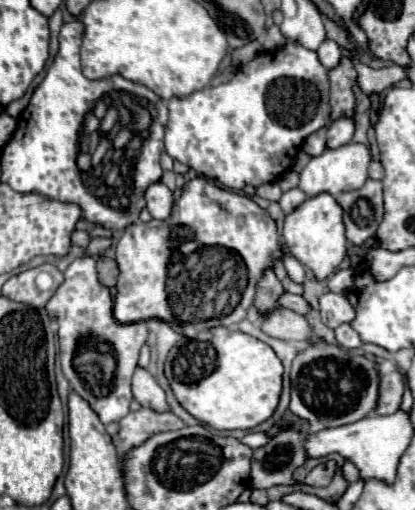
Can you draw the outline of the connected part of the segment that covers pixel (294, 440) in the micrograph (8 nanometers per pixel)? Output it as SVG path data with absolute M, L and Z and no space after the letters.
M284 429L272 437L260 449L254 449L250 483L256 489L284 485L292 481L294 469L304 465L306 433L296 429Z

